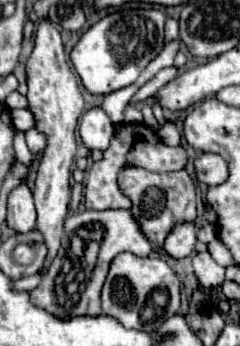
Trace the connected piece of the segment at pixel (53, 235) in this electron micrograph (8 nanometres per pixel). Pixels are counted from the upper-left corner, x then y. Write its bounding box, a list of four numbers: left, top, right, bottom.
[26,20,84,270]

